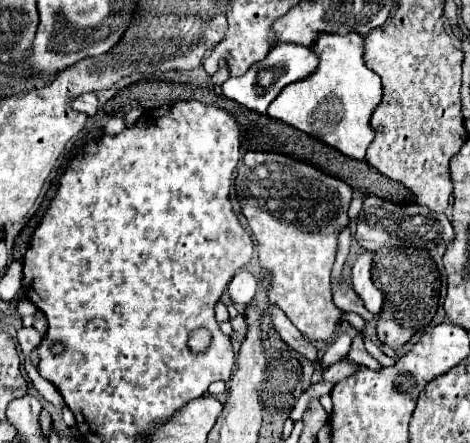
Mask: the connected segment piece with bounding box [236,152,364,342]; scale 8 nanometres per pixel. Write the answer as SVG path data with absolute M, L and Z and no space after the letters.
M246 152L242 164L238 166L236 196L242 214L246 216L248 226L258 240L260 268L272 276L270 284L266 286L268 300L276 304L288 316L288 320L312 342L328 342L340 322L348 322L352 328L362 330L364 320L358 314L338 310L330 294L330 272L338 252L338 234L348 224L346 212L352 200L352 188L346 182L290 156L274 152Z

